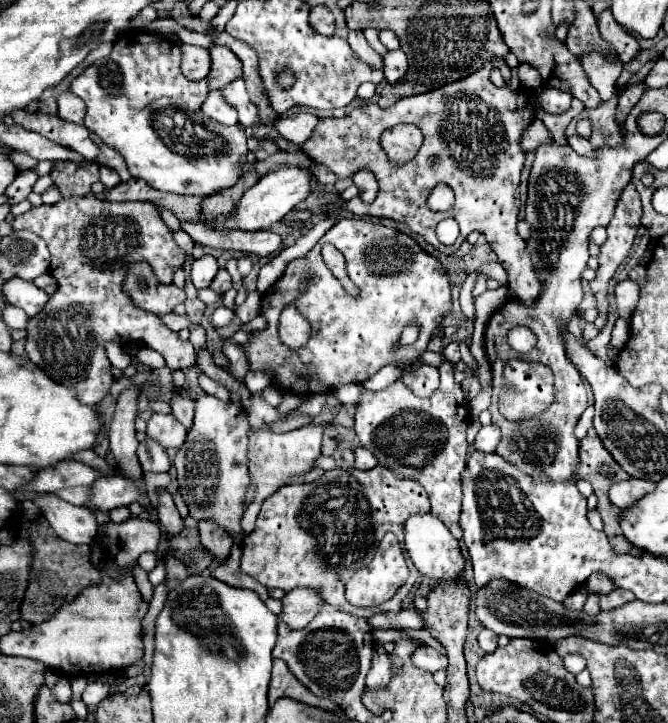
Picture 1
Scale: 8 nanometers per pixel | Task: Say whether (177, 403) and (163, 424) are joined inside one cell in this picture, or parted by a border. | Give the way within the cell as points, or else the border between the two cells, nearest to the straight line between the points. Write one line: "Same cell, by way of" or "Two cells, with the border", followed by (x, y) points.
Two cells, with the border (172, 414), (186, 428), (188, 428)

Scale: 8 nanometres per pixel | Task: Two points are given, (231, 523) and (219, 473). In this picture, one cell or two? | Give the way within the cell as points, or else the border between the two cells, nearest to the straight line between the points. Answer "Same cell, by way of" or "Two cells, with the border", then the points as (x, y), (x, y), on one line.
Same cell, by way of (233, 517)

